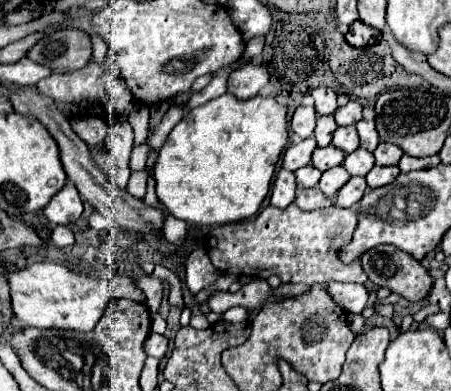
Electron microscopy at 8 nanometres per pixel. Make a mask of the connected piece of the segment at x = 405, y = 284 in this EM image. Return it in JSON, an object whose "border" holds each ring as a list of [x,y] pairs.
{"border":[[[377,246],[377,248],[371,248],[369,252],[365,252],[365,256],[361,256],[361,268],[375,286],[385,286],[393,294],[399,294],[399,296],[407,298],[409,302],[425,300],[433,288],[433,280],[427,274],[427,270],[413,256],[409,256],[407,252],[393,248],[393,246]]]}

